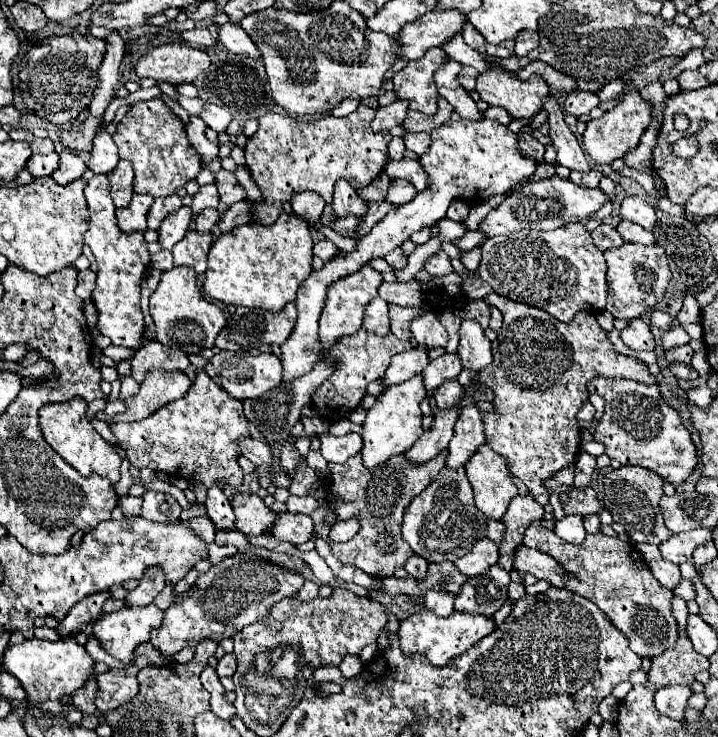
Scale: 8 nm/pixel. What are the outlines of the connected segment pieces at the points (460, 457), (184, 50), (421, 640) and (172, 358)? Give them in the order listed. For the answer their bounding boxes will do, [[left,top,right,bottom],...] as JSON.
[[447,402,485,468],[135,44,209,84],[397,608,493,668],[131,340,189,382]]

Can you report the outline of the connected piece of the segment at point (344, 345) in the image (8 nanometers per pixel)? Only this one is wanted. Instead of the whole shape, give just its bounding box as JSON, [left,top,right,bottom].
[313,328,411,422]

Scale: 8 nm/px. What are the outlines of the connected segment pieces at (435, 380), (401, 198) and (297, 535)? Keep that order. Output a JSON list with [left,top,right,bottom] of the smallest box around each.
[[423,354,461,398],[385,178,417,206],[271,514,313,544]]

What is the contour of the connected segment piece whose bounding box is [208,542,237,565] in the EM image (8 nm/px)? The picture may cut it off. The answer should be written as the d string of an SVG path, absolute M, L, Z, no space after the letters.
M213 542L208 545L208 560L212 565L217 565L220 562L216 560L223 560L231 556L231 554L235 554L235 552L237 552L237 550L235 550L234 546L216 546Z

